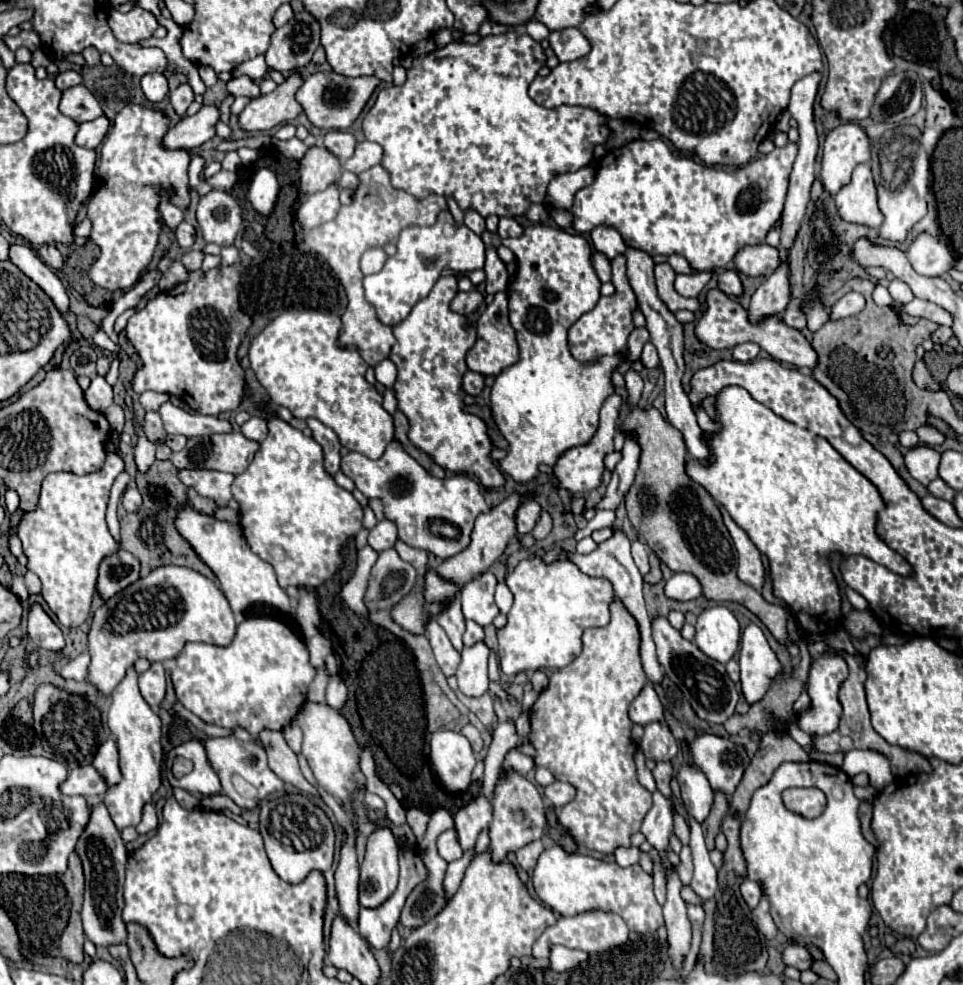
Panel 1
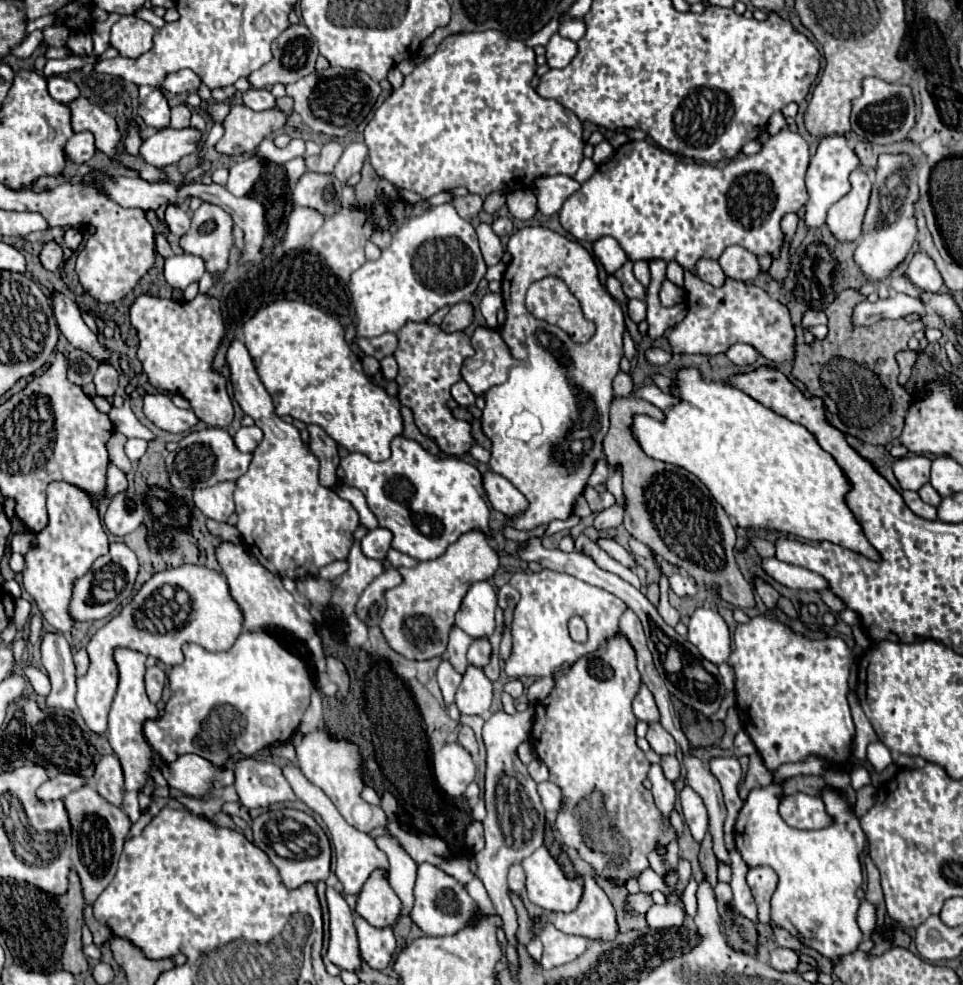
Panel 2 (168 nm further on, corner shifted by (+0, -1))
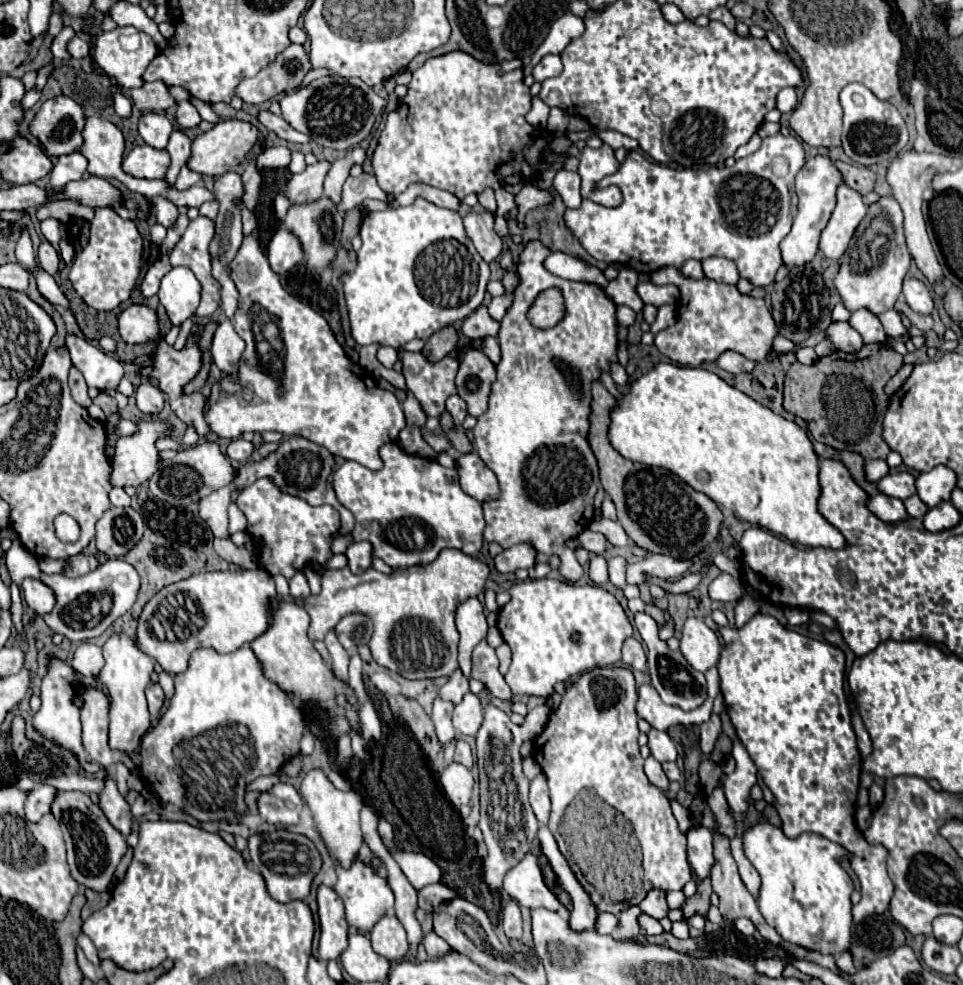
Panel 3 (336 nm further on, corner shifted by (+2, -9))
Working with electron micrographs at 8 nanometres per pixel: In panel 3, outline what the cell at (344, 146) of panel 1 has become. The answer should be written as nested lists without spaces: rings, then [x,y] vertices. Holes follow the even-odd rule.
[[[318,161],[316,165],[308,165],[304,173],[292,175],[284,189],[288,201],[292,205],[318,201],[322,197],[322,183],[324,183],[324,175],[328,173],[328,167],[330,167],[328,161]]]

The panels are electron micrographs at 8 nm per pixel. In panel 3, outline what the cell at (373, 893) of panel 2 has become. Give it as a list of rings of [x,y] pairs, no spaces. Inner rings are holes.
[[[386,915],[384,919],[380,919],[380,923],[376,923],[376,927],[370,933],[370,941],[374,951],[390,961],[402,959],[408,951],[406,931],[394,915]]]

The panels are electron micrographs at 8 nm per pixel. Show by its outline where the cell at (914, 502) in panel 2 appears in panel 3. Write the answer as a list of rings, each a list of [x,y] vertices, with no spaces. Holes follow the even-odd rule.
[[[868,495],[866,499],[866,507],[882,521],[886,523],[894,523],[894,521],[902,521],[908,519],[908,513],[904,511],[904,503],[900,499],[892,499],[888,495]]]

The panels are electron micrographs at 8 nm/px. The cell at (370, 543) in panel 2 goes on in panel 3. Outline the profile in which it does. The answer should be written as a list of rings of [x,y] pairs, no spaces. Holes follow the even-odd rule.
[[[364,541],[350,543],[344,555],[348,559],[348,569],[352,573],[362,573],[362,571],[370,569],[370,563],[372,563],[372,545],[364,543]]]

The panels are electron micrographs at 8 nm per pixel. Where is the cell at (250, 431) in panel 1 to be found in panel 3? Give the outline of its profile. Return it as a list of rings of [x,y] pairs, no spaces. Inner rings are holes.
[[[234,439],[234,441],[228,445],[226,455],[228,455],[228,459],[232,459],[232,461],[246,463],[246,461],[250,459],[252,451],[254,451],[254,447],[252,447],[252,443],[250,443],[250,441],[244,441],[244,439]]]

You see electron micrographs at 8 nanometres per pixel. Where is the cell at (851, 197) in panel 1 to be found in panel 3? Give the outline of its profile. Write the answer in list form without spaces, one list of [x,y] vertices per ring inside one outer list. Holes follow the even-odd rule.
[[[840,185],[836,191],[836,207],[832,211],[832,217],[822,231],[818,249],[828,259],[840,259],[844,255],[856,227],[864,219],[868,211],[868,205],[864,203],[864,197],[852,191],[846,185]]]

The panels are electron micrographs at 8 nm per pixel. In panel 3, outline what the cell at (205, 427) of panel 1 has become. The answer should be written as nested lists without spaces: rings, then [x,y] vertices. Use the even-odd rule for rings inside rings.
[[[144,381],[136,387],[136,405],[142,413],[156,415],[164,407],[164,393],[156,385]]]

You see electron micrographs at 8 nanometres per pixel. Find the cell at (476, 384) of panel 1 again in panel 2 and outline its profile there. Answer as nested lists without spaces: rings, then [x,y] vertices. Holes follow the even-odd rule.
[[[458,381],[458,383],[452,387],[452,397],[454,397],[456,403],[462,405],[462,407],[470,407],[470,405],[474,405],[474,401],[476,401],[476,395],[470,391],[470,387],[468,387],[466,381]]]

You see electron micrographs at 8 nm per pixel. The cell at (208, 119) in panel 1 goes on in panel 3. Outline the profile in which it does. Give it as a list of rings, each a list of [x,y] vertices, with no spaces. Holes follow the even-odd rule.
[[[148,145],[134,147],[130,155],[124,157],[122,169],[138,179],[162,179],[164,171],[168,169],[168,153],[156,151]]]

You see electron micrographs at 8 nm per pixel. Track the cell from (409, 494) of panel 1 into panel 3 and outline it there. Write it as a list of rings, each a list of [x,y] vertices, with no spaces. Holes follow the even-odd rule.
[[[396,443],[382,445],[380,457],[384,463],[380,471],[346,461],[332,479],[338,501],[356,519],[354,541],[368,541],[372,555],[394,569],[432,563],[442,549],[458,549],[472,557],[482,549],[486,525],[482,505],[462,491],[456,469],[442,467],[436,459],[410,455]]]

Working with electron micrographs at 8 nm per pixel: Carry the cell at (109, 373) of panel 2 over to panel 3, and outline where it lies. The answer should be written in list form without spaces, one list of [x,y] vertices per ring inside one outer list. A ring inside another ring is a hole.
[[[100,393],[100,395],[94,399],[94,403],[96,403],[106,415],[112,415],[112,413],[116,411],[116,399],[110,397],[110,395],[106,395],[106,393]]]

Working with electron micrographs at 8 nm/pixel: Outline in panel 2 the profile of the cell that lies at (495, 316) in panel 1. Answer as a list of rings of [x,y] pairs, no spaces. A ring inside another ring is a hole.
[[[476,327],[472,335],[472,347],[476,353],[464,361],[462,379],[476,395],[482,395],[490,387],[504,383],[508,369],[518,365],[500,335],[500,327]]]

